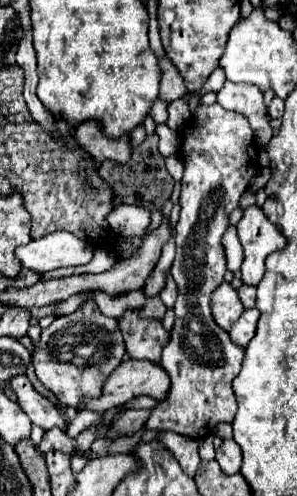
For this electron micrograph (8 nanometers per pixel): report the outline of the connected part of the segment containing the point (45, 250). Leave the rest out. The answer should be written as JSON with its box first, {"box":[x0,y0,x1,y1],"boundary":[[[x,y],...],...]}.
{"box":[16,231,94,271],"boundary":[[[56,231],[16,249],[22,267],[32,271],[52,271],[58,267],[86,265],[94,257],[94,247],[72,233]]]}

